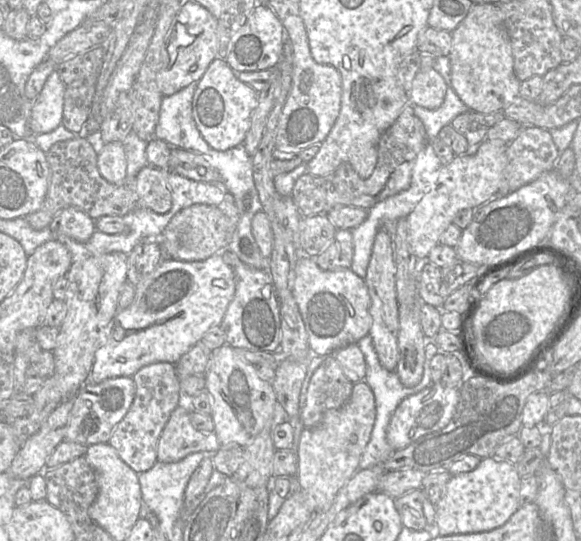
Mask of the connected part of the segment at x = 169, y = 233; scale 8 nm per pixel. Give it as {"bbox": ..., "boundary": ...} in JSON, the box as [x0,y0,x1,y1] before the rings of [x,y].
{"bbox":[159,204,231,261],"boundary":[[[195,204],[178,212],[166,227],[159,240],[163,253],[179,261],[204,261],[227,249],[231,237],[228,237],[229,221],[223,212],[215,206]]]}

